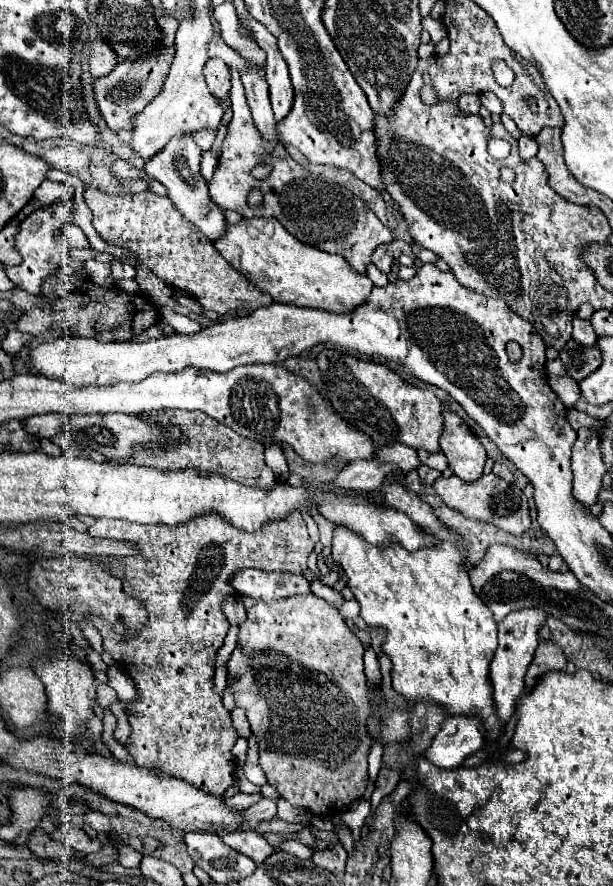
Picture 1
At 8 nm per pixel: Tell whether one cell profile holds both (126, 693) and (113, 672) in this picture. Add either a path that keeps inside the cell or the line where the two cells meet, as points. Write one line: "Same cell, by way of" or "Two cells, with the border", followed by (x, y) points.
Same cell, by way of (122, 683)

